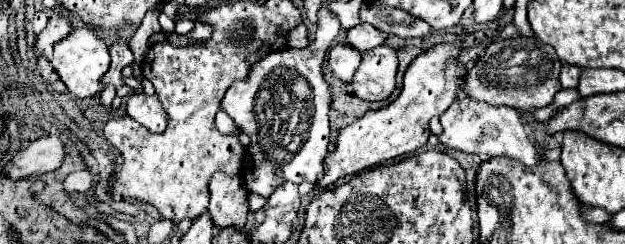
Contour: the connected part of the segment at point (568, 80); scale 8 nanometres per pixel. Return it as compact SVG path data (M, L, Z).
M563 65L563 69L561 69L563 89L575 89L575 85L579 83L579 73L581 73L581 69L575 65Z

